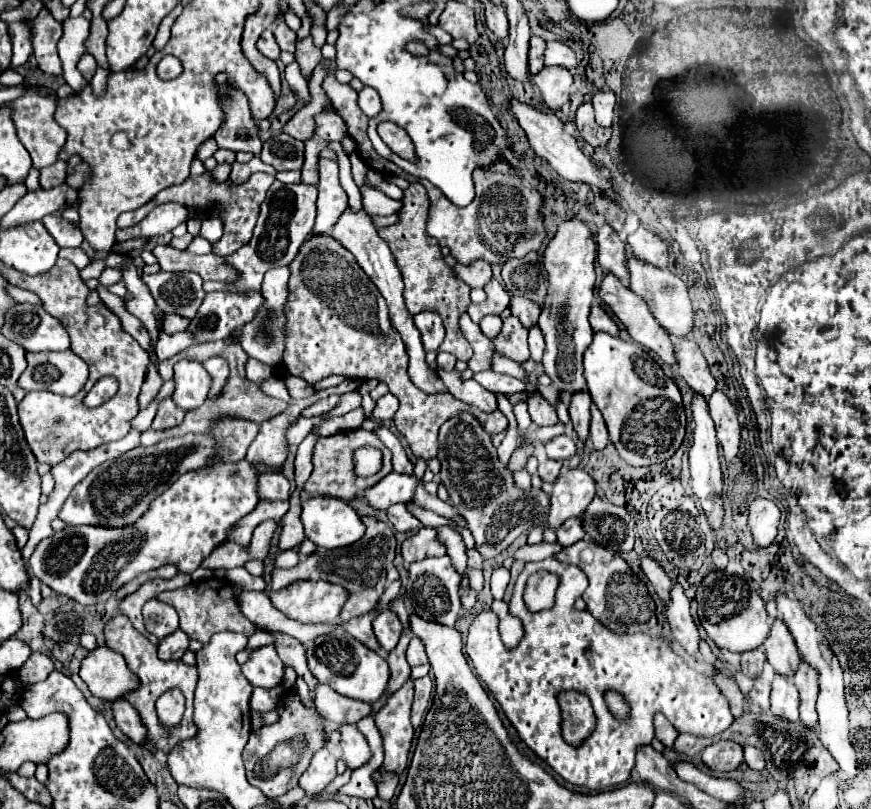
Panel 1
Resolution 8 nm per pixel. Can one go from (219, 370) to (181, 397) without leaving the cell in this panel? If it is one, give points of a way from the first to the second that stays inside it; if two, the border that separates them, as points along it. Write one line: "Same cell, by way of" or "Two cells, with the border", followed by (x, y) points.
Two cells, with the border (202, 362), (203, 365), (207, 368), (209, 375), (211, 376), (211, 386), (207, 395), (207, 401)

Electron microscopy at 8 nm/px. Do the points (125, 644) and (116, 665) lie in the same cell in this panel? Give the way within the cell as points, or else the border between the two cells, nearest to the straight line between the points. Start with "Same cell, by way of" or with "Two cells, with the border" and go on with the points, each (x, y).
Two cells, with the border (106, 645), (124, 656), (128, 668), (140, 679), (139, 688), (128, 692), (123, 699)

